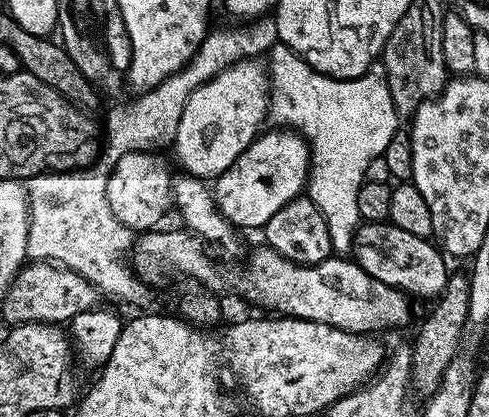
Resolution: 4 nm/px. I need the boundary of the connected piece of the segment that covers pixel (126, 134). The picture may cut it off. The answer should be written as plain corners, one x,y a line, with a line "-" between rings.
262,16
258,19
255,19
254,21
251,21
250,23
241,25
244,26
242,28
236,28
234,30
212,30
207,33
206,38
201,42
200,48
197,50
196,56
193,57
193,60
191,60
184,69
182,69
178,73
173,73
172,76
168,77
168,79
161,81
160,84
156,86
154,89
150,89
148,91
143,91
140,95
137,95
135,98
136,100
128,103
128,104
116,104
114,105
106,114
106,130
104,126
104,135
102,138
102,145
99,149
99,153
97,158
92,162
89,166
86,167
78,167
75,170
69,170
69,171
59,171
59,172
43,172
41,174
36,174
30,178
27,178
23,181
23,186
26,190
27,196
29,196
29,208
30,208
30,226
28,230
28,248
26,249
26,256
27,259
30,259
31,261
50,261
54,263
55,265
63,266
67,270
76,272
77,275
83,276
84,279
88,280
89,283
92,283
94,287
96,287
99,291
99,293
102,293
103,295
111,294
112,297
126,303
130,304
132,306
136,306
138,310
143,311
151,311
155,306
153,306
158,298
154,291
155,289
149,288
149,285
141,278
138,277
137,274
133,273
133,269
126,265
124,266
123,262
120,261
125,255
126,257
129,255
129,252
133,249
133,245
136,241
135,233
126,228
122,225
122,223
112,214
112,206
110,206
110,202
107,198
107,190
108,190
108,180
109,176
111,176
111,173
113,171
113,168
118,164
118,161
120,161
120,158
124,156
124,154
132,153
132,152
154,152
157,151
157,146
160,146
162,144
169,145
170,143
173,143
175,134
177,134
177,128
178,124
180,124
180,118
182,118
182,112
184,112
184,106
190,98
190,96
199,88
202,86
205,82
210,81
210,79
217,76
217,74
222,73
222,71
228,69
228,67
232,67
234,64
242,61
242,60
249,60
249,59
257,59
258,57
261,57
262,55
265,55
271,47
273,47
278,40
278,32
277,32
277,24
275,22
275,19
270,16

